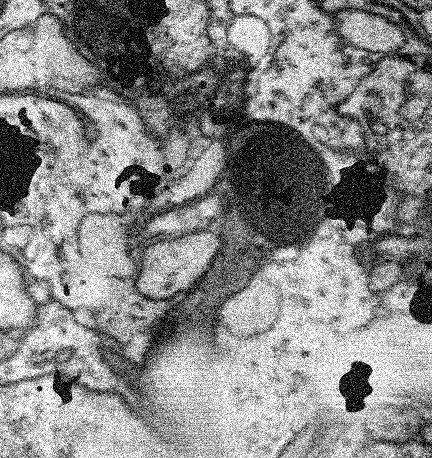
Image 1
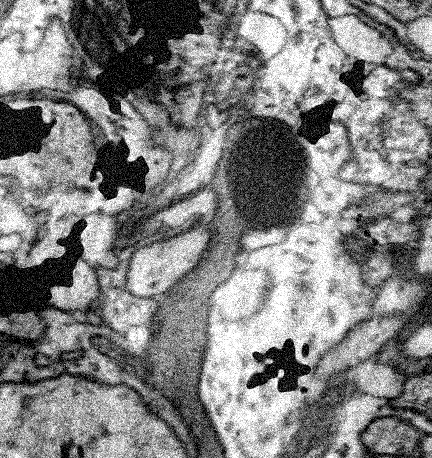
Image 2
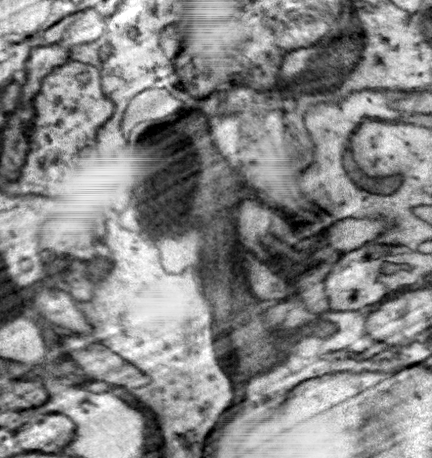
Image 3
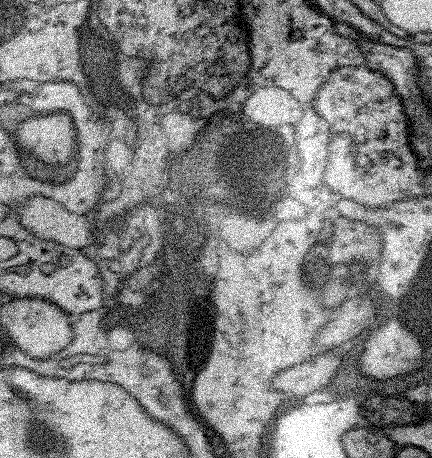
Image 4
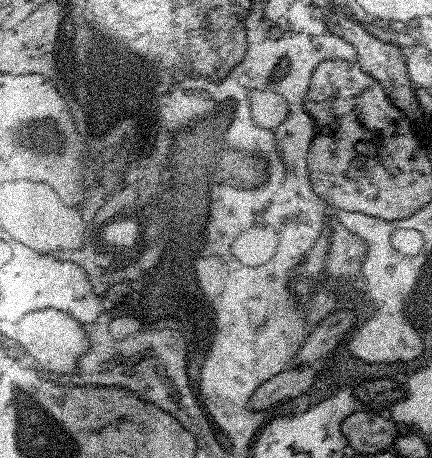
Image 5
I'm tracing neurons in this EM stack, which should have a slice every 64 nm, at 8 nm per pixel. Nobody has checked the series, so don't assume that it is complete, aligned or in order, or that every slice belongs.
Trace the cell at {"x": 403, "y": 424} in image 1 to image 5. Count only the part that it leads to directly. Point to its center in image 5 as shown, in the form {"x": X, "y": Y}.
{"x": 369, "y": 433}

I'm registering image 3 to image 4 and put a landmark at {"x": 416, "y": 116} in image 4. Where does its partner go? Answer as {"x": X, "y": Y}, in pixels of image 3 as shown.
{"x": 28, "y": 114}

